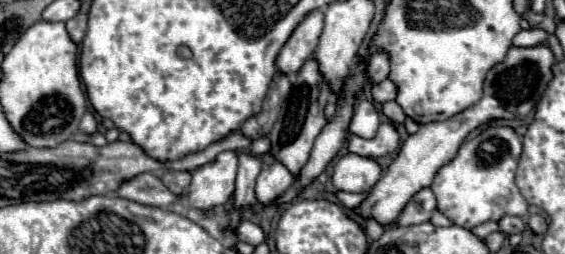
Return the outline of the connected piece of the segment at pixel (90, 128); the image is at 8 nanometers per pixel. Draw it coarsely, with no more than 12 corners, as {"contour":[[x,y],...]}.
{"contour":[[85,113],[79,131],[93,135],[99,131],[95,113]]}

